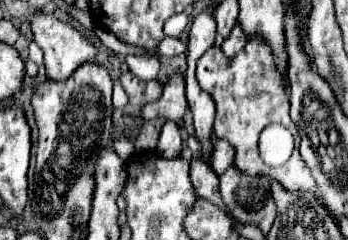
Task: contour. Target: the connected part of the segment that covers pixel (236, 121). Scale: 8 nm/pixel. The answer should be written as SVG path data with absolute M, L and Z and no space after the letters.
M248 38L244 50L232 58L224 56L220 46L212 46L206 50L206 54L198 62L198 82L200 86L214 98L216 102L216 120L214 120L214 134L218 138L224 138L232 144L236 158L234 158L234 168L238 168L244 174L252 176L268 176L284 184L286 190L302 190L302 192L312 192L316 198L320 198L316 182L310 174L310 168L304 164L298 148L294 148L294 154L284 166L272 168L262 162L258 154L258 136L260 132L272 124L280 122L284 124L296 138L296 144L300 142L300 134L296 130L296 124L292 122L288 110L288 78L282 70L274 68L276 62L272 58L272 48L264 38Z

